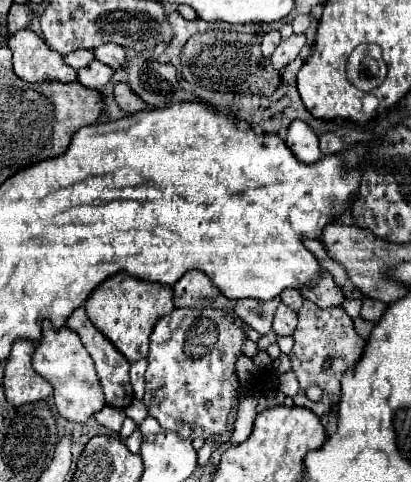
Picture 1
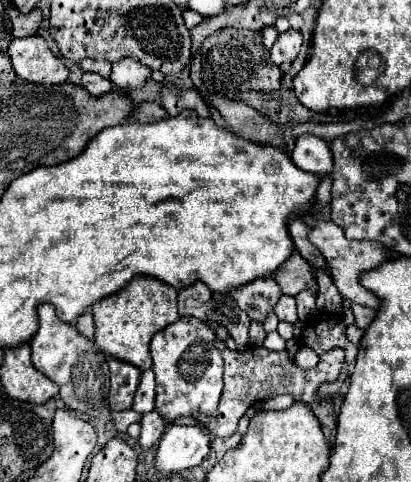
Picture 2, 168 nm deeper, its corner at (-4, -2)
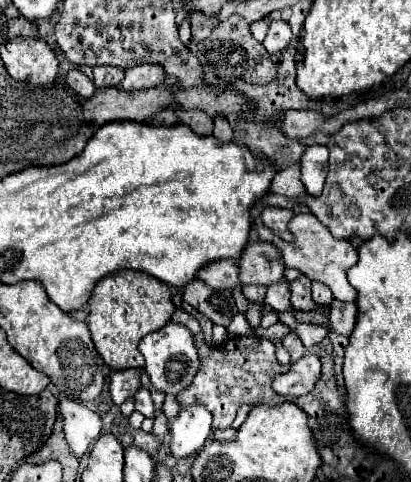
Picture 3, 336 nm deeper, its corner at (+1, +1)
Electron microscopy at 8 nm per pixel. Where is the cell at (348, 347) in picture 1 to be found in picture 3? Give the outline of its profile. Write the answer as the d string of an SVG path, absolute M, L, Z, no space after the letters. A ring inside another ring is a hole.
M305 355L299 361L295 361L287 373L279 375L273 381L273 389L279 395L291 395L291 397L307 395L315 387L315 383L319 381L319 375L321 375L319 357Z

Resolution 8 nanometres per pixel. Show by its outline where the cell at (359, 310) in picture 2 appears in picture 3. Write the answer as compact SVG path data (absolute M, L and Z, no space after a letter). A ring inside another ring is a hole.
M333 301L329 305L329 319L331 319L331 329L335 333L351 335L357 321L357 303Z

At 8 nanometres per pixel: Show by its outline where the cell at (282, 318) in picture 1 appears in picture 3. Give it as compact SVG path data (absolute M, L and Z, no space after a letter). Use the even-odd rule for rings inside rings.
M283 281L283 283L275 283L275 285L269 285L267 287L267 297L265 297L265 303L269 307L273 307L275 311L289 311L291 309L291 291L289 291L289 283Z

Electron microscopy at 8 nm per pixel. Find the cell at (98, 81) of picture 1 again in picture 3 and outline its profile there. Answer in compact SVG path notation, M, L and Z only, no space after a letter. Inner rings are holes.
M71 69L71 71L67 73L67 85L69 85L75 93L79 93L81 97L91 97L91 95L95 93L93 81L91 81L83 71L79 71L79 69Z

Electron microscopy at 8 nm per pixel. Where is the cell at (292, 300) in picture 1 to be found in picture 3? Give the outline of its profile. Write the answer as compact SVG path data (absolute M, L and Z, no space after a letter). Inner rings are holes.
M299 277L291 281L291 305L295 311L313 311L317 309L315 301L311 299L311 279Z

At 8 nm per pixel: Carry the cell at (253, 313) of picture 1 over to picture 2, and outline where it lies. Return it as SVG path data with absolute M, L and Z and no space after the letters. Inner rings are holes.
M266 276L266 278L258 278L258 280L252 280L250 284L230 290L230 296L250 316L250 320L264 322L268 312L276 306L282 292L278 284L274 282L274 278Z

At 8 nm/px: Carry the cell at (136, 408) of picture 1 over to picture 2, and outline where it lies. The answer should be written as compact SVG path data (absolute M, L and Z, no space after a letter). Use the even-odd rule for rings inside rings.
M150 412L150 414L144 414L142 416L142 434L140 434L140 446L142 446L142 450L146 452L146 450L150 450L160 438L162 438L162 434L166 432L164 428L168 426L166 424L166 420L158 414L158 412Z

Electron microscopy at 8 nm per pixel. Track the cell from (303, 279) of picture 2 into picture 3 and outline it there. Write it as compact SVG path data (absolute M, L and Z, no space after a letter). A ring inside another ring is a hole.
M253 237L245 247L239 259L239 279L243 285L273 285L277 281L285 281L285 263L281 261L279 249L269 243Z

